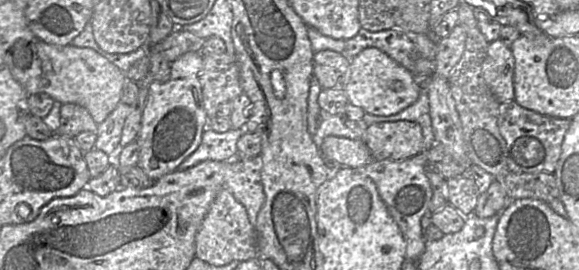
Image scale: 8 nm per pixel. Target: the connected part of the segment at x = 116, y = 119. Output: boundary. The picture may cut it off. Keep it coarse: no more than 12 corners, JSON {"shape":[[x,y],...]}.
{"shape":[[120,102],[98,125],[95,149],[115,156],[132,106]]}

